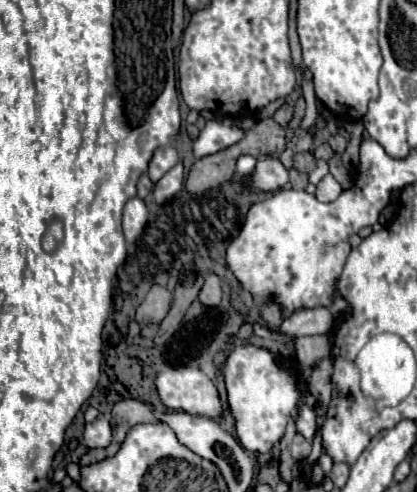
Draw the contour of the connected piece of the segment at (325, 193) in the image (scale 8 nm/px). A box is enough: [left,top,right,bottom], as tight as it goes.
[317,175,341,203]

